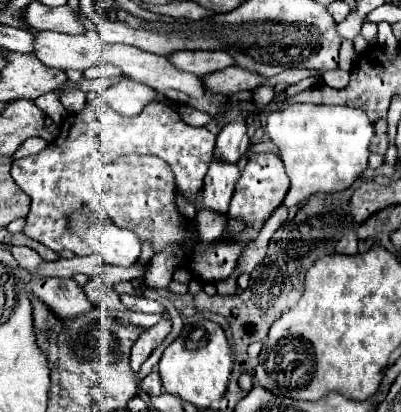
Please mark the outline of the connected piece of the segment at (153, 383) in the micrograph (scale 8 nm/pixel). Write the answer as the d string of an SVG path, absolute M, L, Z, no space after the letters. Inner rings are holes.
M153 368L153 372L143 378L141 386L143 386L143 390L145 390L149 396L159 396L159 394L163 392L163 388L161 388L161 378L159 378L159 374L157 374L157 368Z

